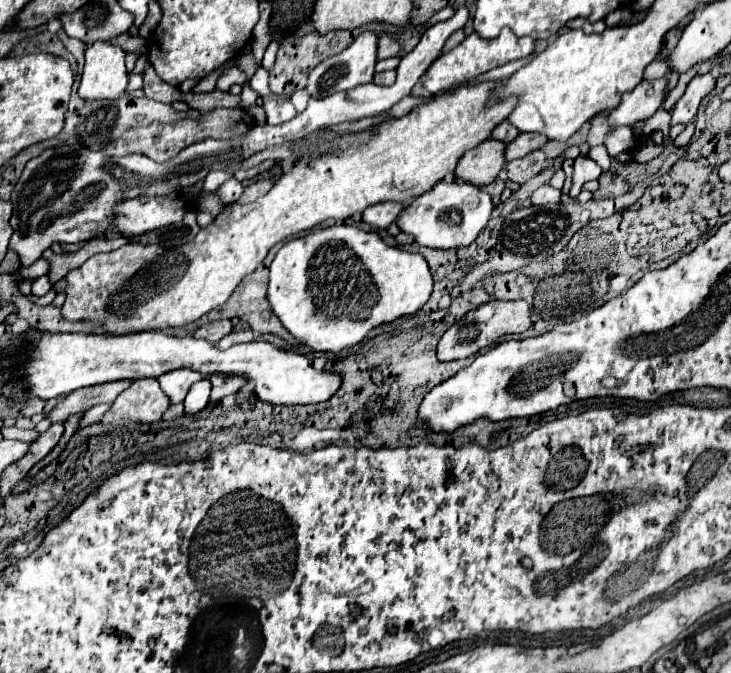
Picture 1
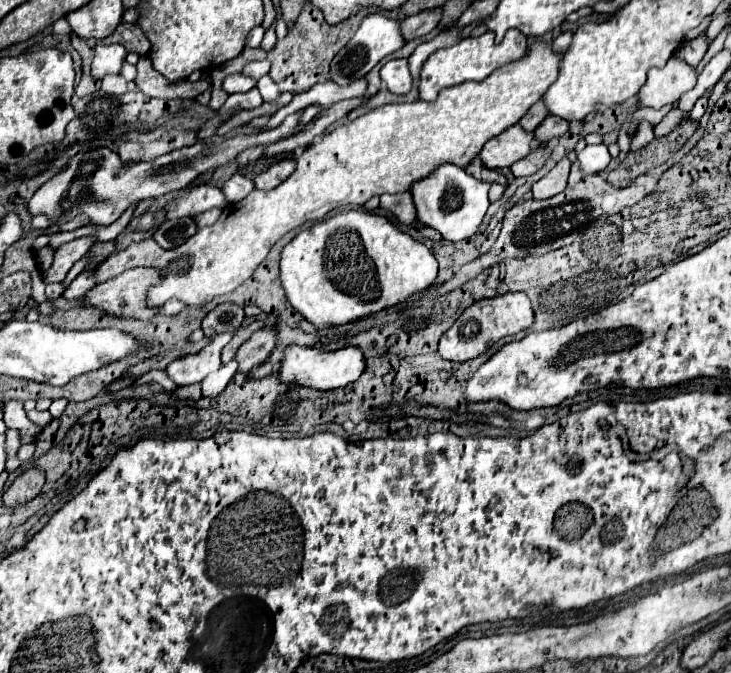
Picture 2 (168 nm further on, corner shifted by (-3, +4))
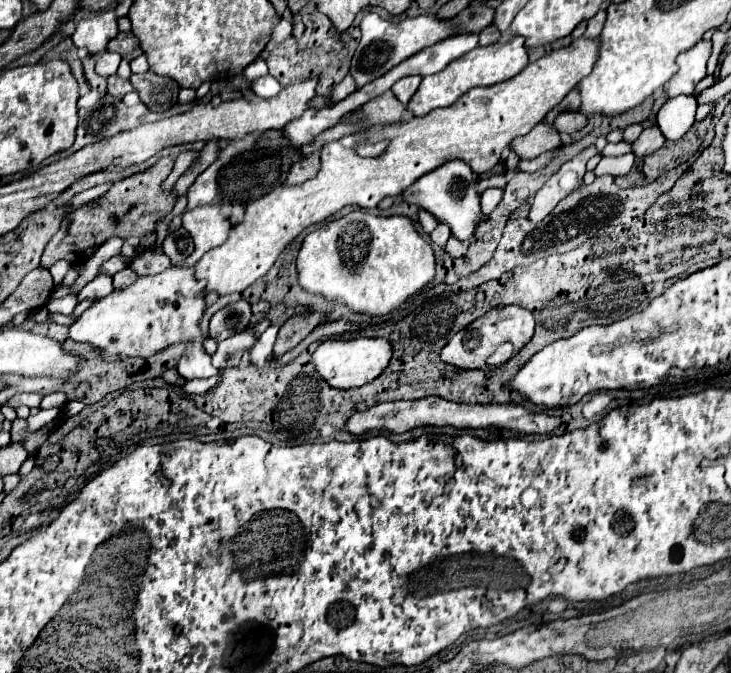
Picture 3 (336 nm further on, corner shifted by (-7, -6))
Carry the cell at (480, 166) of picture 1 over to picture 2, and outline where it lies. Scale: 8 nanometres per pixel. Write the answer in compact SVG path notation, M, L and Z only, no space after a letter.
M515 124L505 132L501 132L499 136L491 138L483 146L479 158L485 168L491 168L491 170L505 168L515 164L523 156L527 156L531 150L531 142L533 142L533 134L525 132L521 126Z

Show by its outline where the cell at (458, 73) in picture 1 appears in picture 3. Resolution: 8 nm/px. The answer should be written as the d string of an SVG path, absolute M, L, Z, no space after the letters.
M513 36L507 42L497 42L491 46L475 46L461 58L449 62L439 74L425 76L421 80L417 96L413 96L413 100L409 100L407 108L413 112L413 116L425 116L435 108L451 106L453 102L457 102L457 98L461 98L461 94L465 94L467 90L471 90L475 86L493 86L497 82L505 82L505 80L517 76L527 64L529 64L527 48L525 48L525 40L521 40L521 36Z

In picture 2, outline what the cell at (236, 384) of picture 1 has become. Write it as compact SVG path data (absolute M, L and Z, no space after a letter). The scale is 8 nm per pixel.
M271 328L257 330L235 354L235 360L239 364L237 372L249 374L251 368L263 364L269 358L273 348L275 348L275 332Z

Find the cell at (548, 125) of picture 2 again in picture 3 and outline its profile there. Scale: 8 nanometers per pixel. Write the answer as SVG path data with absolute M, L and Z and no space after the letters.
M561 112L555 118L555 128L561 134L573 134L581 130L587 124L587 116L581 116L581 112Z

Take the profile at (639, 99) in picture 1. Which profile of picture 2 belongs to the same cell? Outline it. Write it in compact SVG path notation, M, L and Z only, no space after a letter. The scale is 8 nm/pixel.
M671 56L663 68L651 68L645 86L639 90L639 104L661 108L675 104L687 90L695 86L695 70L683 60Z

